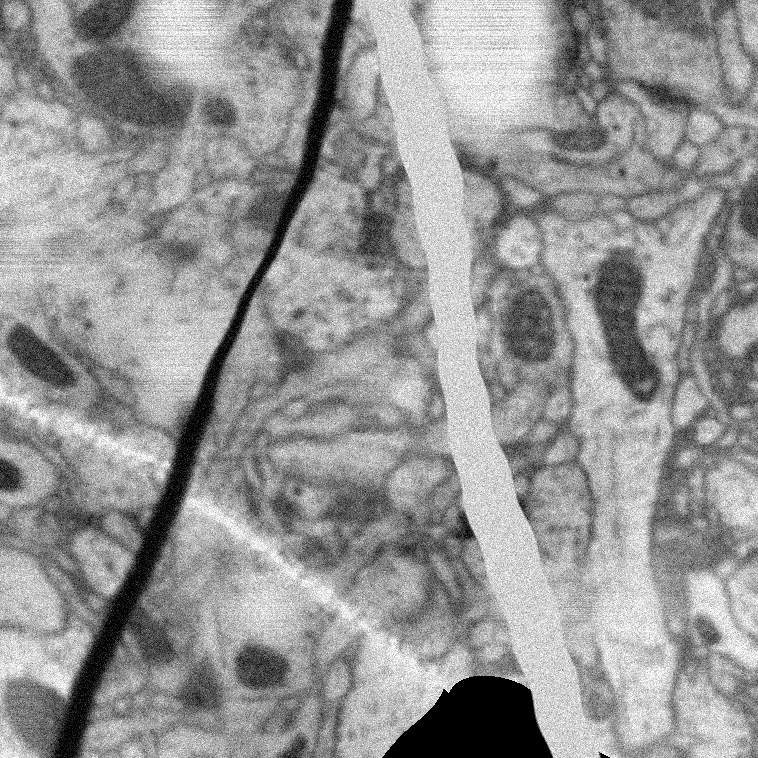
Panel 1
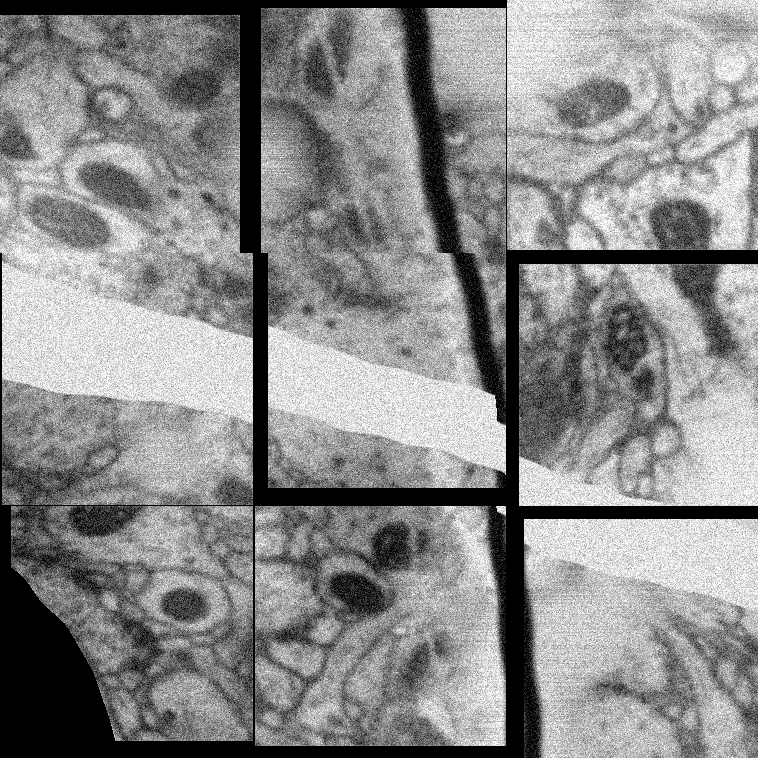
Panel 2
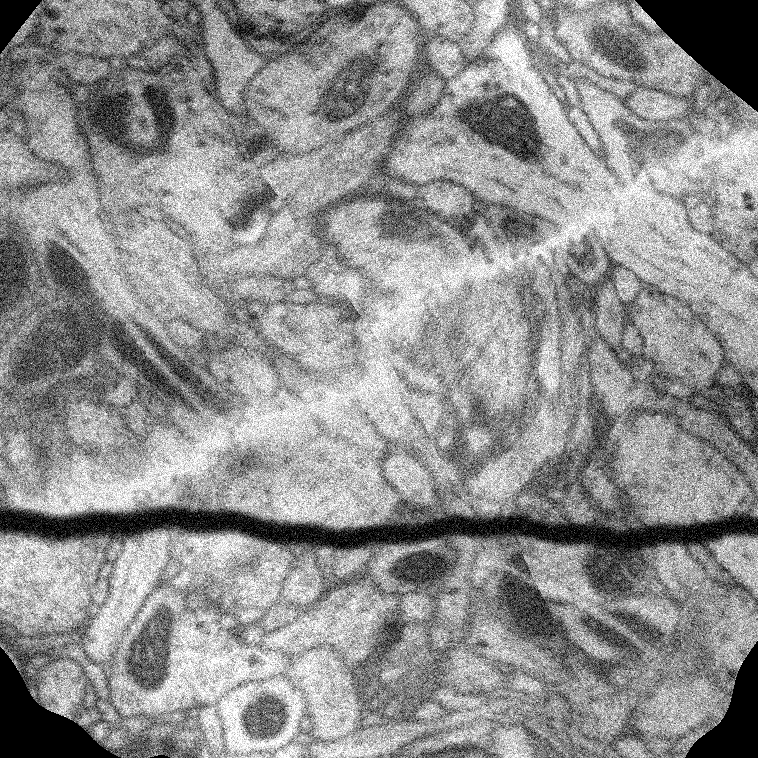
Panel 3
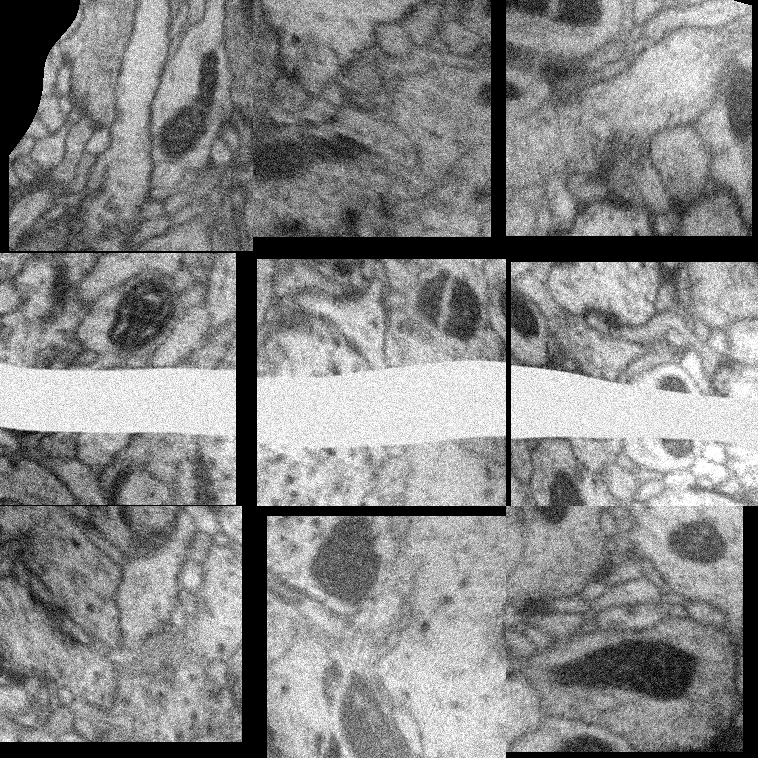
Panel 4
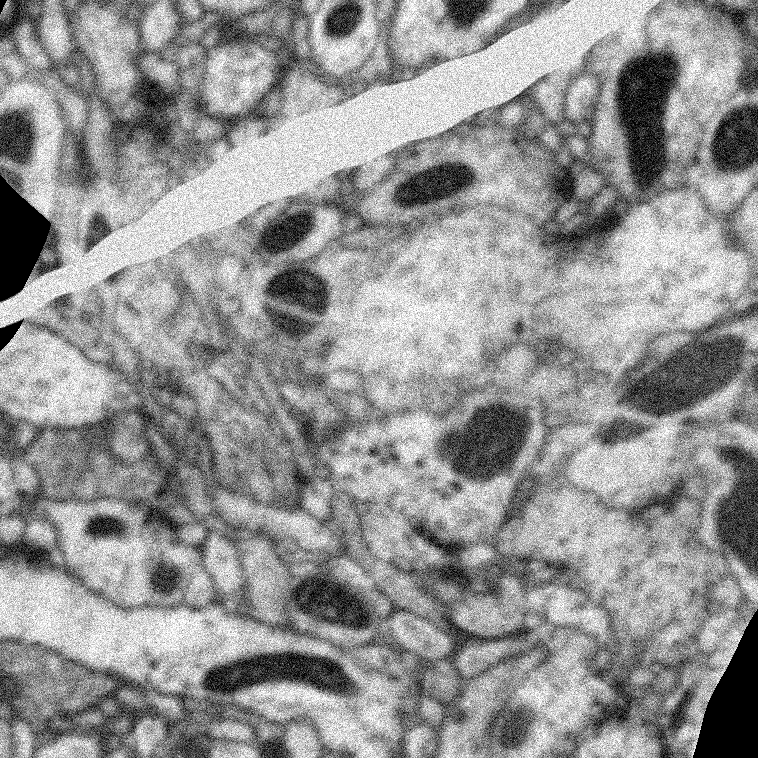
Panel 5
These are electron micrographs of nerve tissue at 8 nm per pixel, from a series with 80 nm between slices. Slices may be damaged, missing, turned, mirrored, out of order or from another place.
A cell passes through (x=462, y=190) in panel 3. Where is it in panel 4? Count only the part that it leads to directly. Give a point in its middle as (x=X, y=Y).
(x=99, y=440)

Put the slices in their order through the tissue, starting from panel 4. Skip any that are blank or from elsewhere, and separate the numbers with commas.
4, 5, 1, 2, 3

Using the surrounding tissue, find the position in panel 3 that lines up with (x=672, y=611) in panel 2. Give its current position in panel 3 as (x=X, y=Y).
(x=673, y=388)

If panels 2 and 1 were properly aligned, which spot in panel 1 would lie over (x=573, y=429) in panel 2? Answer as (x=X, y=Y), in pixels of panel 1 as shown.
(x=396, y=414)

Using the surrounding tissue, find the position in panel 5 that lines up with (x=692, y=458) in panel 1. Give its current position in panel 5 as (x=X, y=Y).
(x=126, y=719)

